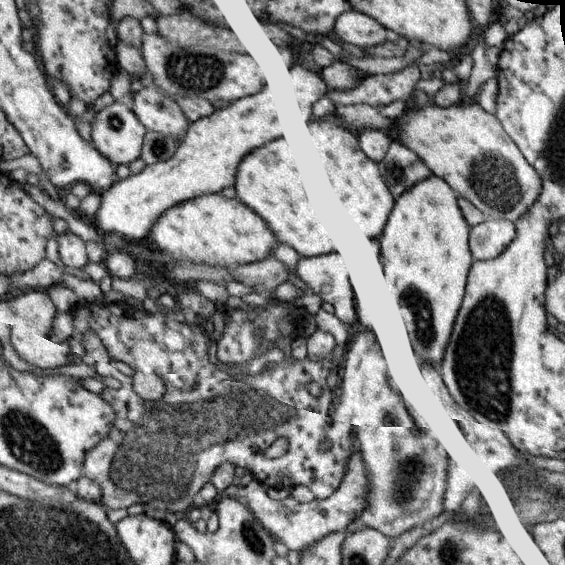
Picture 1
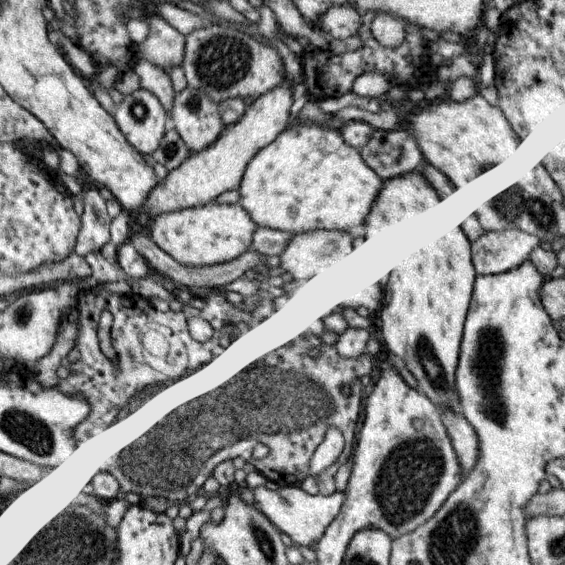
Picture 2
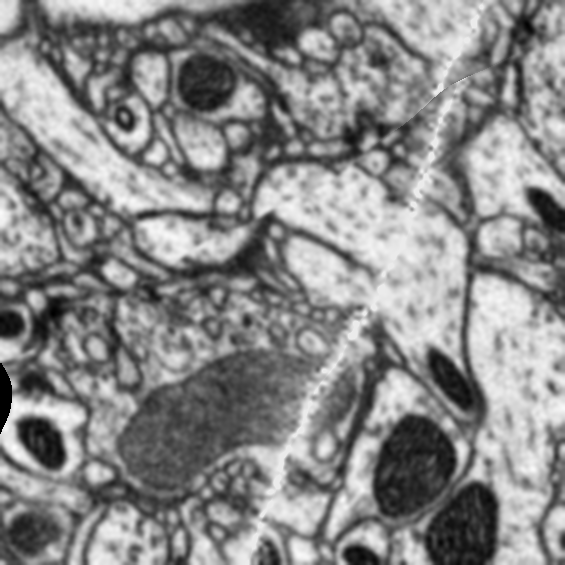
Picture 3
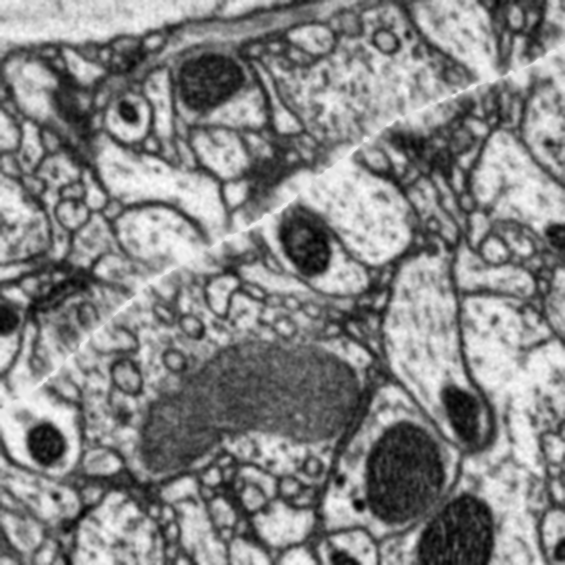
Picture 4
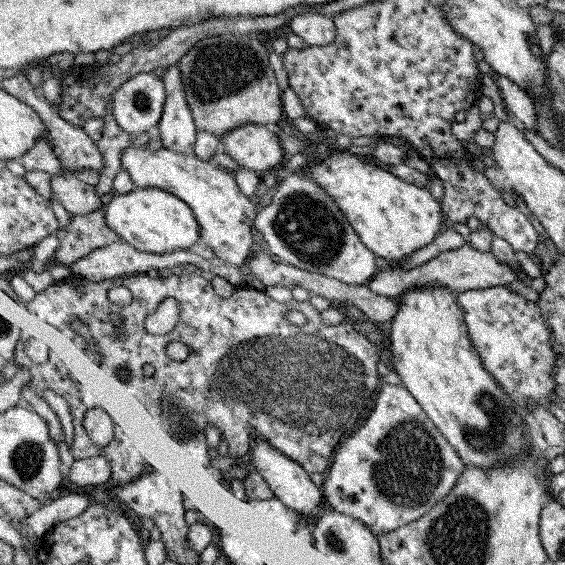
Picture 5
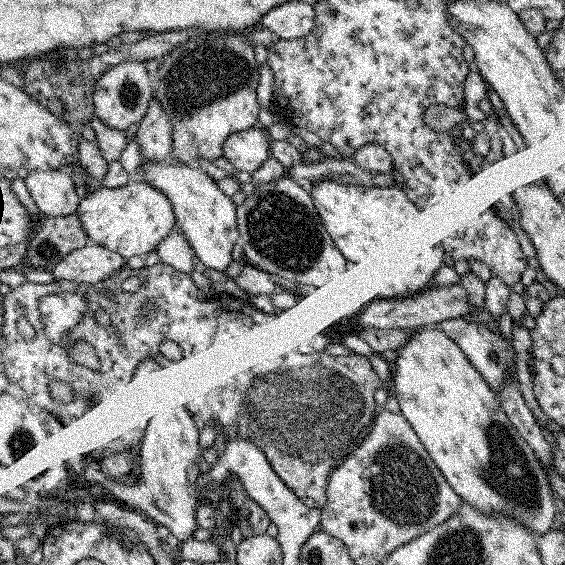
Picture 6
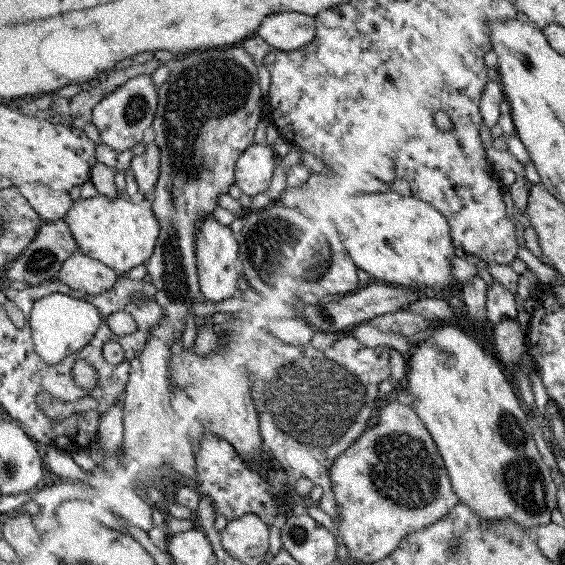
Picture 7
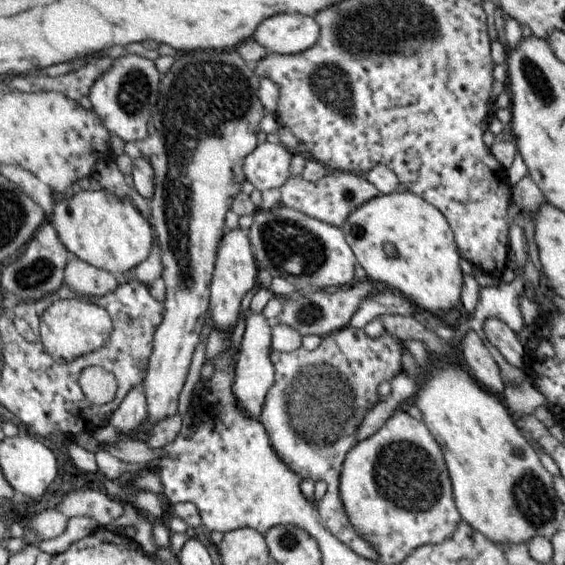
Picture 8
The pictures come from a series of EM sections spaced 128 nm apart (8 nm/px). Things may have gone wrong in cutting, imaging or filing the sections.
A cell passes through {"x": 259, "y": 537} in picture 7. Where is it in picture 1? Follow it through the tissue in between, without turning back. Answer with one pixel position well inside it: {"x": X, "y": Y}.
{"x": 300, "y": 526}

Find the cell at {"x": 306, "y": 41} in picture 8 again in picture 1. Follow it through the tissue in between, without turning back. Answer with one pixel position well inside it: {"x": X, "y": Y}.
{"x": 359, "y": 29}

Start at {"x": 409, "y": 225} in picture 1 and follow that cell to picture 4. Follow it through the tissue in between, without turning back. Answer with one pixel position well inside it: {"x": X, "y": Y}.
{"x": 422, "y": 331}

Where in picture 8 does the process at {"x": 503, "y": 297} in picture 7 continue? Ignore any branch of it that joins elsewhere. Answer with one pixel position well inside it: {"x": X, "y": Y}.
{"x": 502, "y": 337}

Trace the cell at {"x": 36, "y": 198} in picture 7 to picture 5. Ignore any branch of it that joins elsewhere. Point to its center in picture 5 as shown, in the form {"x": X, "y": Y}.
{"x": 79, "y": 198}

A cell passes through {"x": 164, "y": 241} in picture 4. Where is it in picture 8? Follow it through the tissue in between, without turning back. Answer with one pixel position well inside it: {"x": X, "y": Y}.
{"x": 102, "y": 228}

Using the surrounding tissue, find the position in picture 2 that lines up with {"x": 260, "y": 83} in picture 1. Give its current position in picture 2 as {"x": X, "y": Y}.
{"x": 286, "y": 70}

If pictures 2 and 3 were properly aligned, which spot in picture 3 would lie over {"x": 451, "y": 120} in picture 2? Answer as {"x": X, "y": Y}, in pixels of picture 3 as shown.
{"x": 467, "y": 129}

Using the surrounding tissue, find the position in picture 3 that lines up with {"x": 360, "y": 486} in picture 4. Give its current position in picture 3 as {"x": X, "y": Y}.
{"x": 366, "y": 478}

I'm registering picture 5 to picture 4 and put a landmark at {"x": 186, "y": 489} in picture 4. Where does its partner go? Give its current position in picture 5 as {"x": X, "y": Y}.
{"x": 171, "y": 503}

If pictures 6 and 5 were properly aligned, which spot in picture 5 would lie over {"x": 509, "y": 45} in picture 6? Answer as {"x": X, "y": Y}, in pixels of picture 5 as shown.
{"x": 527, "y": 46}

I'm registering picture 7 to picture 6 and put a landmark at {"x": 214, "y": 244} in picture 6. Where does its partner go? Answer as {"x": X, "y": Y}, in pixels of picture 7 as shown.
{"x": 214, "y": 266}

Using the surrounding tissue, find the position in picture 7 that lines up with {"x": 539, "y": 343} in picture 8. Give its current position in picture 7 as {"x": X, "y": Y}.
{"x": 545, "y": 322}

